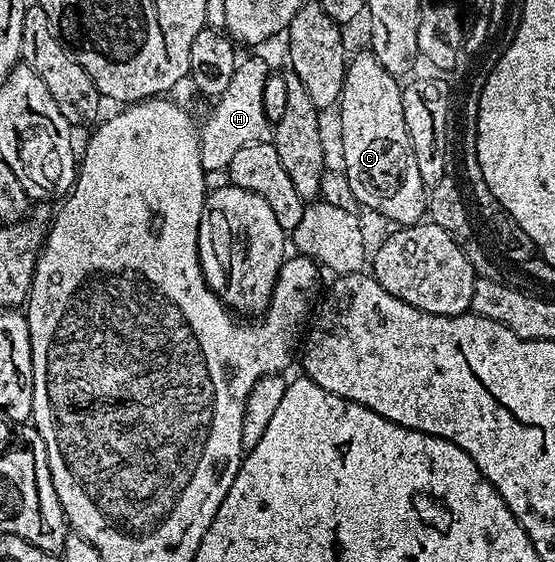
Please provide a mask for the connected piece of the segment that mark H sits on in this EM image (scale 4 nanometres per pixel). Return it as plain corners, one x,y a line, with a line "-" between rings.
245,57
238,63
230,85
216,99
215,108
210,112
204,124
200,125
200,165
205,172
220,172
228,169
233,155
244,146
270,143
273,124
265,110
265,88
269,76
269,66
261,58

